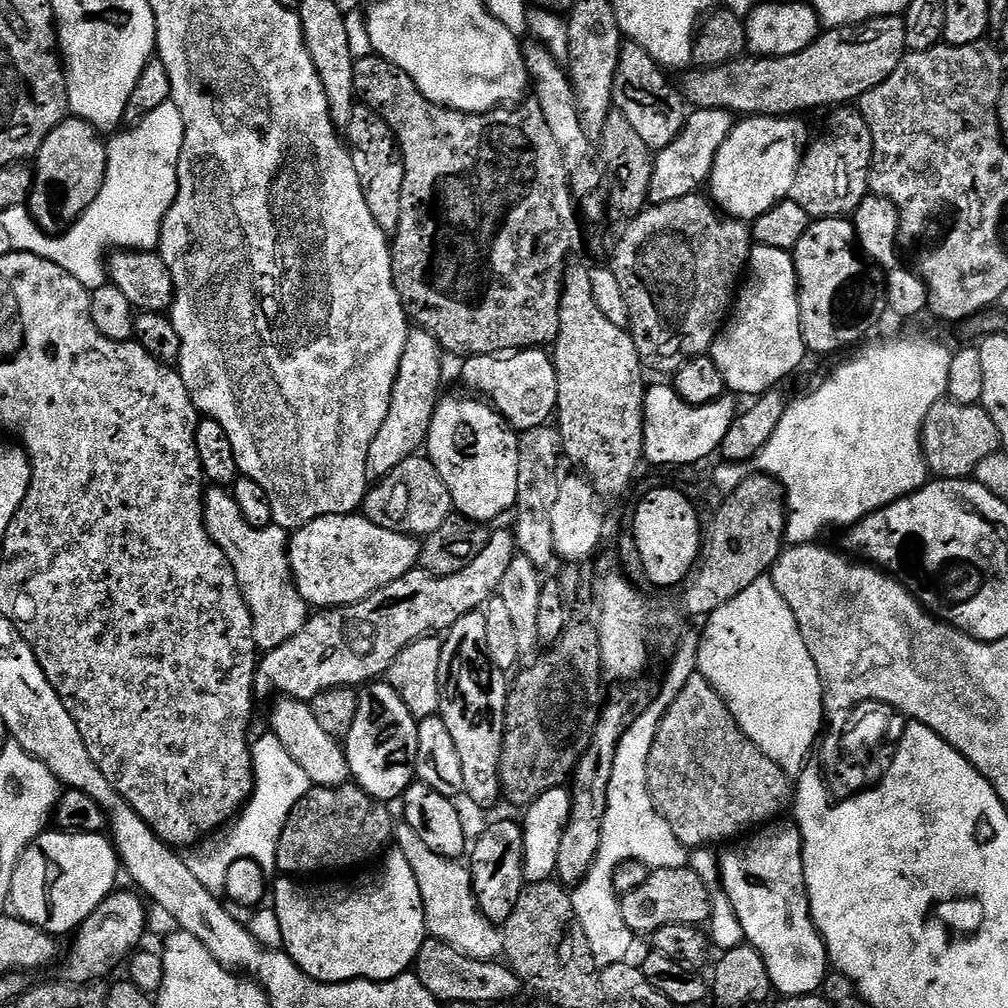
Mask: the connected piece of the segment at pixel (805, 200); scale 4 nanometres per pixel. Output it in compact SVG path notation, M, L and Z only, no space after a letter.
M848 106L835 109L829 116L832 117L828 120L828 136L820 136L817 140L815 137L807 145L790 197L810 218L851 217L870 192L868 173L872 170L872 135L870 126L866 126L866 118Z

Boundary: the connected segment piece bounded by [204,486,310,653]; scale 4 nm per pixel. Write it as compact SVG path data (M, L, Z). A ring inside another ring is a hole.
M215 486L209 487L204 493L204 525L210 538L223 550L234 570L240 592L244 595L244 601L252 615L252 629L257 649L265 653L282 646L282 642L290 642L290 638L294 638L294 634L298 634L298 630L302 630L302 626L307 622L310 606L292 581L292 567L288 561L289 529L279 528L274 523L268 528L252 528L250 522L242 518L242 510L238 510L235 495L229 489Z

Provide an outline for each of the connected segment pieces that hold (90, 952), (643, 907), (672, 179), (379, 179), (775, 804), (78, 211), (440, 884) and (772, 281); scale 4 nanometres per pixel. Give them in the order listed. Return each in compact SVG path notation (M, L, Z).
M114 890L100 903L76 929L71 937L72 949L64 960L63 979L70 984L91 984L105 979L104 975L116 963L127 961L133 952L141 947L140 939L149 931L149 909L145 901L135 891Z
M691 866L686 868L657 868L649 871L646 882L638 886L630 895L621 899L621 916L626 926L637 937L647 937L649 934L662 930L662 926L675 924L695 924L704 926L712 919L712 895L708 892L708 884L698 874L694 874Z
M709 108L691 111L678 138L668 147L659 149L655 155L648 191L649 201L655 204L667 203L697 193L703 183L709 181L713 164L721 144L736 125L735 115L730 111Z
M357 103L346 129L346 147L352 153L354 170L358 170L358 182L362 186L366 206L370 206L370 214L374 214L374 222L378 222L382 231L395 234L398 218L402 218L404 159L394 130L390 130L387 122L374 109Z
M699 674L694 678L690 678L690 682L686 682L686 687L678 694L678 698L674 698L674 702L670 702L670 706L658 726L658 734L654 734L654 746L650 746L650 758L648 759L646 778L648 779L650 798L654 802L654 806L662 814L662 818L666 818L666 822L670 822L670 830L674 830L674 838L678 838L678 842L682 842L684 847L689 850L700 850L705 847L703 844L716 844L719 840L729 839L728 841L731 841L733 838L739 837L741 834L771 821L773 818L779 817L783 813L780 811L787 804L789 807L790 801L794 796L794 788L790 783L790 777L778 765L770 762L770 758L766 758L766 754L762 754L762 750L758 750L758 746L754 746L754 742L750 742L750 738L746 738L746 734L738 726L734 714L730 714L726 702L722 702L722 698L718 692L706 682L704 676Z
M66 118L42 142L40 151L34 157L32 194L28 198L28 210L37 226L49 236L59 236L98 198L102 182L106 182L108 145L105 137L96 131L93 124L85 120Z
M403 822L395 825L394 840L398 850L406 854L406 862L410 862L414 878L418 878L427 935L431 939L446 942L446 946L475 960L499 961L504 956L503 934L479 909L469 869L460 860L447 860L442 854L434 854L434 850L430 850L430 846L426 846L426 842L422 842L422 838L418 838L418 834L414 834L414 830L410 830L410 826Z
M756 244L752 249L746 275L743 277L742 283L736 293L736 299L732 305L732 311L727 320L724 322L724 327L717 334L715 342L712 343L711 358L714 366L718 366L718 370L722 370L722 378L724 379L725 389L729 393L735 394L737 397L752 396L748 398L758 398L764 392L775 389L779 380L784 380L806 357L806 349L804 347L804 335L802 334L802 326L800 325L800 283L796 280L796 261L792 252L786 250L774 250L774 246L762 246Z

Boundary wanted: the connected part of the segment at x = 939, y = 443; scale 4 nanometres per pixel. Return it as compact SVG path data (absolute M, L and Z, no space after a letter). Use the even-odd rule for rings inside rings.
M947 398L930 406L930 414L926 414L926 422L920 431L920 446L924 449L924 461L928 464L929 473L941 480L963 480L971 477L976 471L978 462L1001 451L998 426L994 426L994 418L980 404L959 404Z

